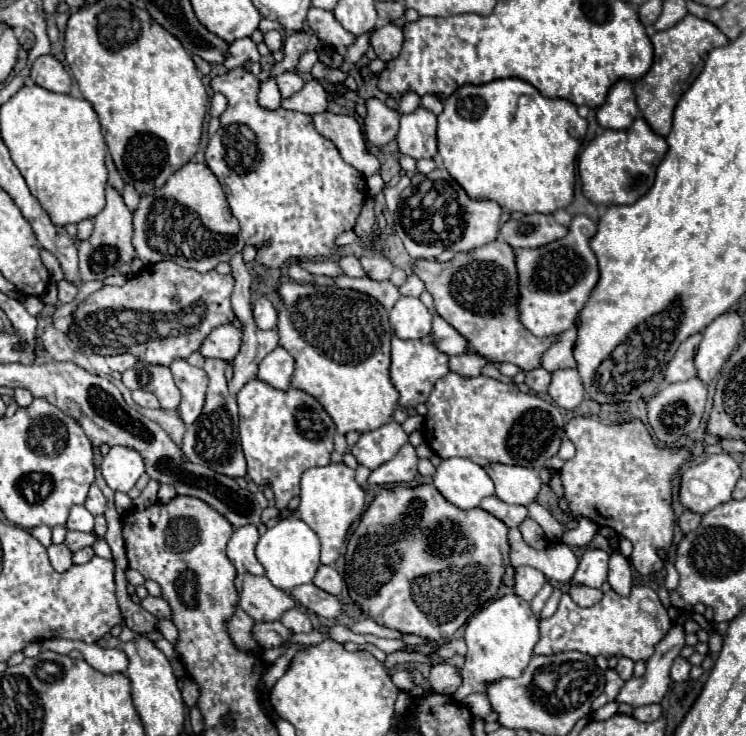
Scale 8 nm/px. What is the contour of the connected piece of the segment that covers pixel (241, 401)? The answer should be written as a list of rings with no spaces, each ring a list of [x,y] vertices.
[[[252,378],[244,384],[244,388],[236,394],[238,410],[240,410],[240,442],[248,462],[248,476],[260,486],[264,482],[272,484],[272,492],[276,496],[276,508],[286,508],[286,504],[298,496],[300,476],[314,466],[328,466],[330,454],[334,450],[334,434],[336,426],[324,406],[298,388],[276,390],[260,378]]]

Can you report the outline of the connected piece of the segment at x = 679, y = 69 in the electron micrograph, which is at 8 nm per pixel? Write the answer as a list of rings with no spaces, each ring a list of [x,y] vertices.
[[[686,14],[676,26],[656,32],[652,36],[652,44],[654,44],[654,64],[644,78],[634,82],[634,94],[642,118],[648,122],[648,126],[656,134],[668,136],[672,128],[672,112],[680,96],[692,86],[696,76],[702,72],[706,54],[716,46],[728,44],[728,38],[708,20],[700,20],[692,14]]]

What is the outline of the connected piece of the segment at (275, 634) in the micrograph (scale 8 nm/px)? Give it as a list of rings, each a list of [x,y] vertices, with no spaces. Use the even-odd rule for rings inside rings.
[[[258,622],[254,626],[254,636],[262,648],[278,648],[292,636],[292,632],[288,628],[284,628],[282,622],[272,622],[272,624]]]

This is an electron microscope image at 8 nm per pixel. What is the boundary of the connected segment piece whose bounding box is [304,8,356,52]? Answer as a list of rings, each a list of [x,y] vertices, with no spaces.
[[[320,8],[308,10],[306,22],[304,22],[304,32],[318,36],[322,42],[328,42],[330,46],[334,46],[340,52],[356,42],[356,36],[352,32],[344,30],[332,12],[320,10]]]

